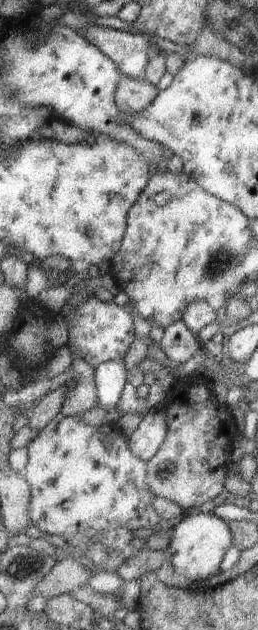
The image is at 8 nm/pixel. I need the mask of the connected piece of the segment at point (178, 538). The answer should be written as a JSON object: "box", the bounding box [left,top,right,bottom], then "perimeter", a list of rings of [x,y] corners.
{"box":[170,507,235,581],"perimeter":[[[211,507],[188,513],[185,520],[172,530],[172,536],[170,552],[175,569],[193,581],[203,581],[216,576],[221,571],[228,550],[235,546],[231,524],[214,516]]]}

